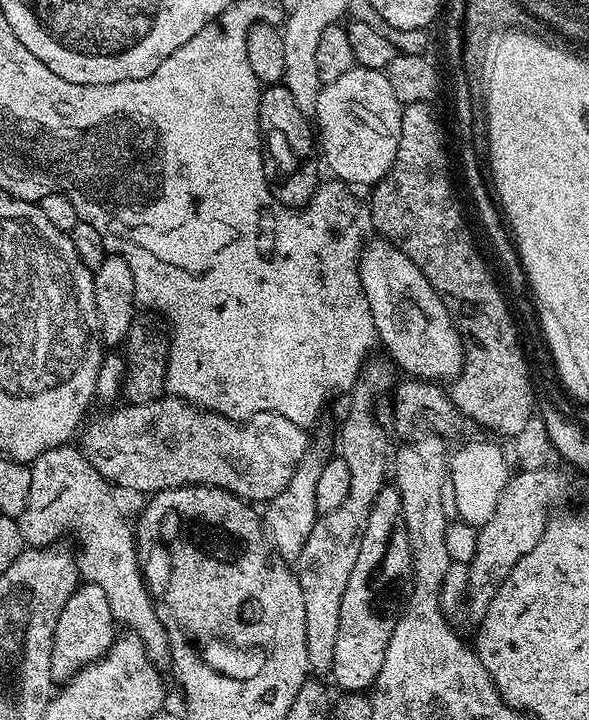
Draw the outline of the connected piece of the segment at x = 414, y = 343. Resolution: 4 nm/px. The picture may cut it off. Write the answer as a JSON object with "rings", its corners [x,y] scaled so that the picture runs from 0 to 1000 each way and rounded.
{"rings":[[[657,331],[637,332],[626,332],[611,346],[611,390],[635,442],[643,476],[649,483],[652,478],[664,504],[694,524],[722,531],[766,529],[788,513],[788,475],[781,471],[781,460],[771,453],[764,431],[757,431],[744,403],[730,397],[723,381],[716,381],[716,375],[710,375],[710,369],[703,369],[703,364],[696,364],[679,344]]]}

